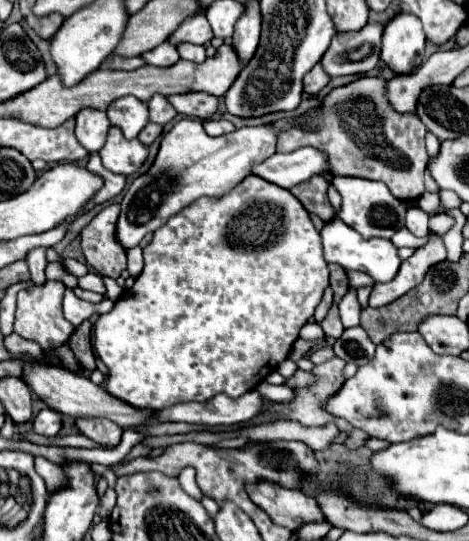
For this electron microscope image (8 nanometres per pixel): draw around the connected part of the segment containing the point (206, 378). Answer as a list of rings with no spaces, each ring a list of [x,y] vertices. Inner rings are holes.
[[[247,176],[243,182],[239,182],[239,186],[235,186],[221,198],[199,198],[191,202],[191,206],[185,206],[179,214],[171,216],[159,230],[155,230],[151,244],[143,250],[143,256],[145,268],[141,276],[135,280],[131,290],[123,292],[123,296],[115,302],[111,312],[101,314],[97,318],[93,336],[95,354],[109,368],[103,388],[121,402],[141,410],[163,410],[179,402],[207,402],[215,394],[239,398],[247,390],[257,388],[257,384],[263,382],[277,368],[277,364],[289,356],[293,342],[299,338],[301,326],[309,322],[317,304],[321,302],[325,288],[329,286],[329,268],[323,258],[321,236],[315,230],[307,210],[303,210],[303,204],[289,190],[283,190],[259,176]]]

